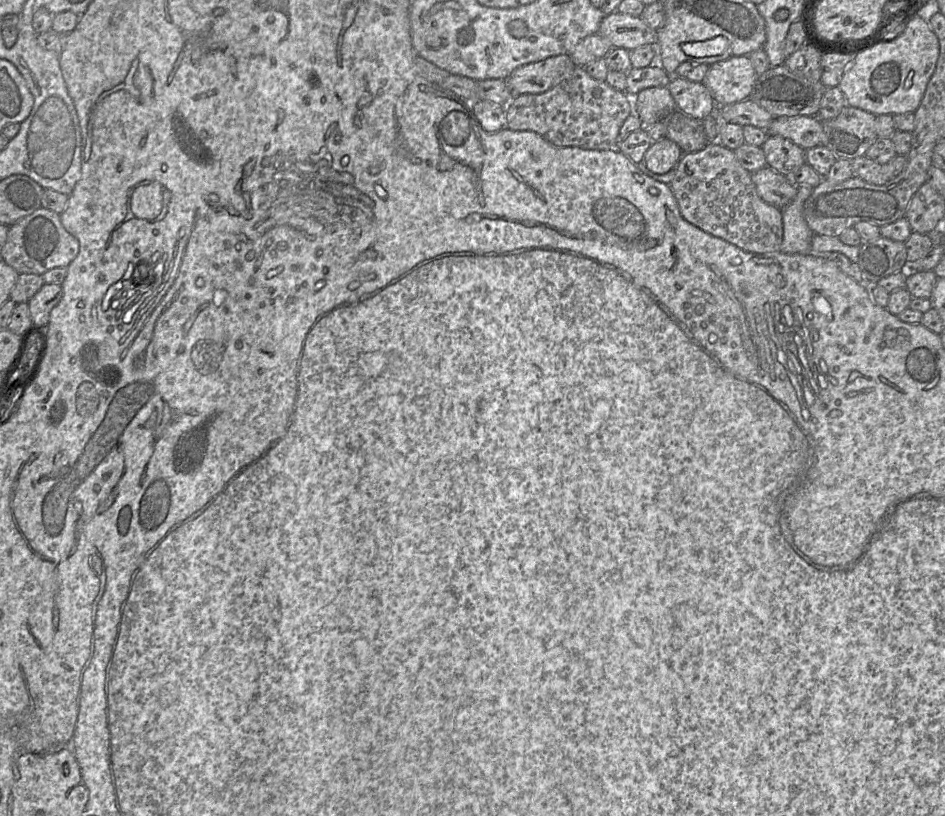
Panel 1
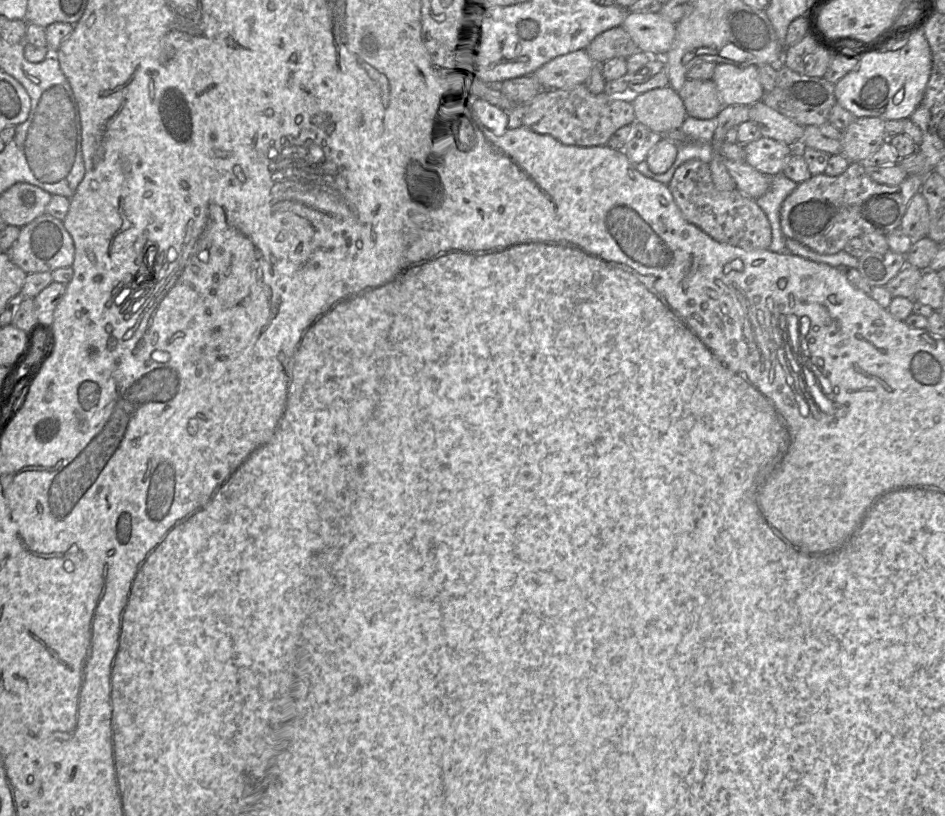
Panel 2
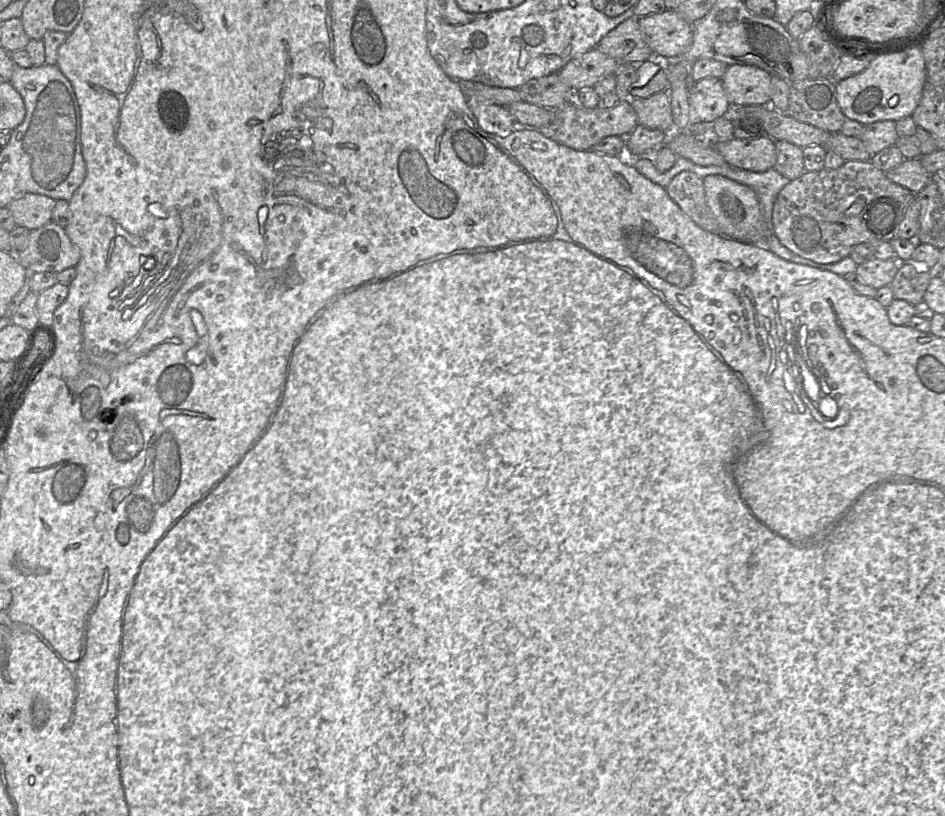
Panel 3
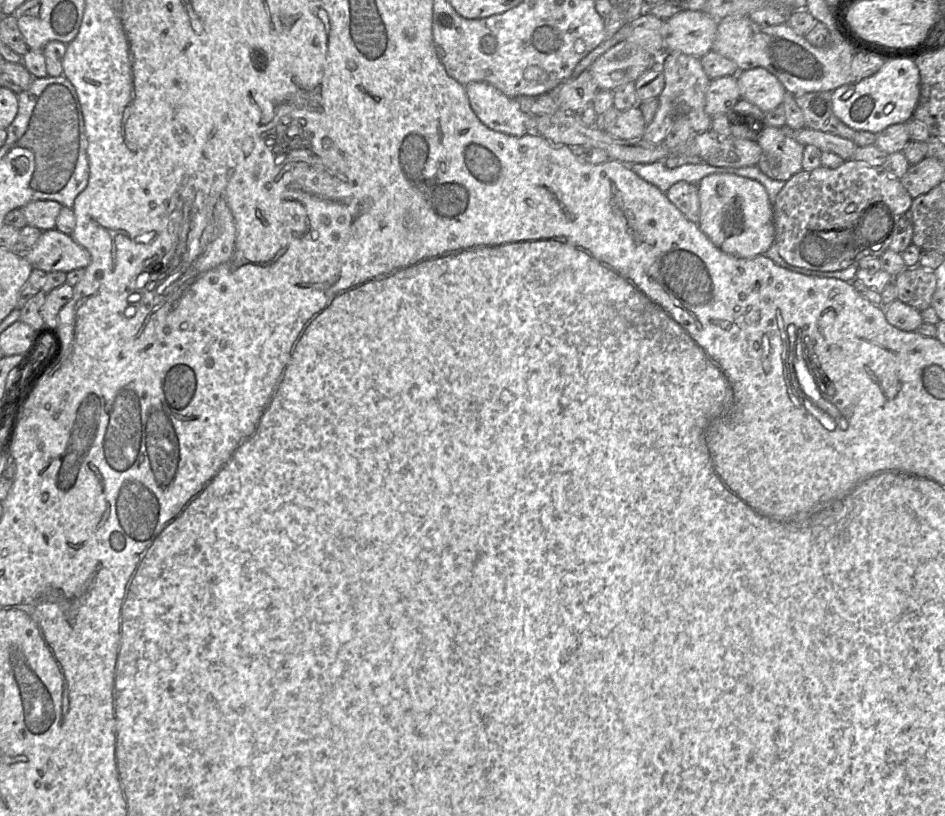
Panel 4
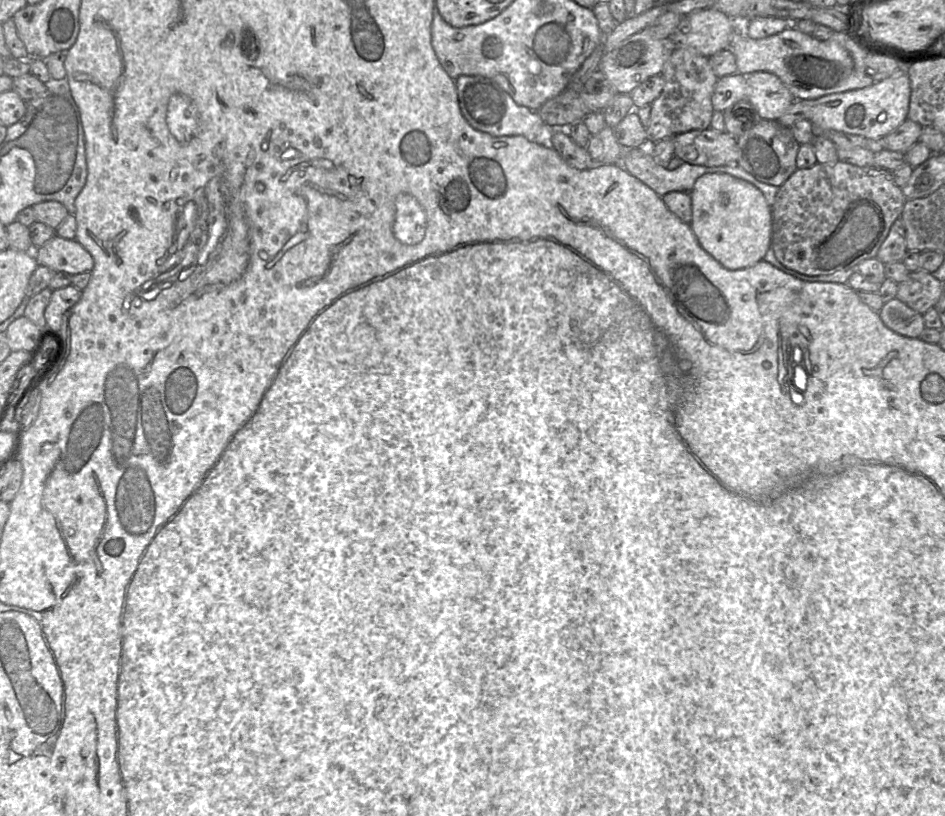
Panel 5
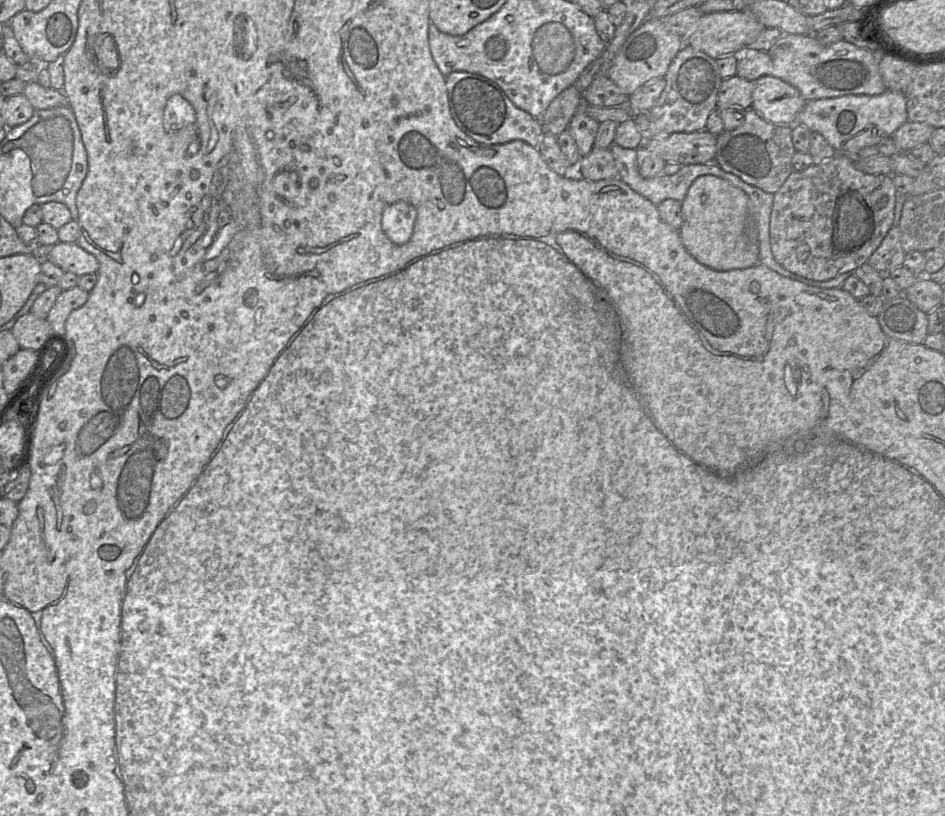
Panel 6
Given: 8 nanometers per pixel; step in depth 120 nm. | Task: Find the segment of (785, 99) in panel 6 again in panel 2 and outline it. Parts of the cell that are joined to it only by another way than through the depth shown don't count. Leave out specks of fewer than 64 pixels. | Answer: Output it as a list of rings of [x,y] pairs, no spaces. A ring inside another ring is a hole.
[[[716,64],[712,80],[723,106],[751,106],[762,100],[765,91],[759,80],[758,69],[753,64]]]

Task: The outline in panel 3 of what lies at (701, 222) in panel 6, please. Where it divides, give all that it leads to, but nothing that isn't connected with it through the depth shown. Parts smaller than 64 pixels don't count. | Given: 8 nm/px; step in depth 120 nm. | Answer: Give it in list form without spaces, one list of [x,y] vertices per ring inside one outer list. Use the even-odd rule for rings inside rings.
[[[720,175],[706,176],[703,180],[706,201],[718,223],[719,235],[742,243],[765,246],[767,228],[765,227],[759,199],[755,191],[749,186]]]

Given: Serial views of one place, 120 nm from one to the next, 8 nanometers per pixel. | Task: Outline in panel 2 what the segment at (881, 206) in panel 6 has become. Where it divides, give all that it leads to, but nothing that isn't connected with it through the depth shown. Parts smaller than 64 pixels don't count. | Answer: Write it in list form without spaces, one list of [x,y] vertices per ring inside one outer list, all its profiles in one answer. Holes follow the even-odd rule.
[[[851,162],[845,172],[838,176],[828,176],[825,173],[813,175],[808,180],[798,184],[796,189],[784,200],[780,210],[781,229],[786,238],[793,239],[813,251],[831,255],[842,251],[846,243],[855,237],[866,233],[878,233],[887,236],[899,228],[902,218],[912,197],[920,192],[925,175],[908,175],[900,184],[889,186],[871,179],[860,162]]]

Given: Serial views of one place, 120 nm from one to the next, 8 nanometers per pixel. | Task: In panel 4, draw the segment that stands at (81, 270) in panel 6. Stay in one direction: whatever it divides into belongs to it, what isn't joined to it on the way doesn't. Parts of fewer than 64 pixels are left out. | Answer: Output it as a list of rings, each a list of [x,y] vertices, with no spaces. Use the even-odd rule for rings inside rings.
[[[56,228],[42,231],[37,243],[24,256],[33,268],[46,273],[85,269],[91,262],[84,247]]]

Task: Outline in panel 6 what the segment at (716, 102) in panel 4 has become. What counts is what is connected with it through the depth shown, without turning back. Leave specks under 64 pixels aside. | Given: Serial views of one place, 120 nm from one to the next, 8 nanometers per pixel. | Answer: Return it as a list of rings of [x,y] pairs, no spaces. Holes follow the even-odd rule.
[[[737,75],[723,79],[717,97],[717,110],[726,107],[752,108],[754,81]]]

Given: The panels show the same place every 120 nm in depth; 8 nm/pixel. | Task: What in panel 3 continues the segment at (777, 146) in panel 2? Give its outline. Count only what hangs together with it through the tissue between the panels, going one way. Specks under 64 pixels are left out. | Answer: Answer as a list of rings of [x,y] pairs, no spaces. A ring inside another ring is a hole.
[[[765,135],[753,139],[715,141],[713,144],[729,166],[752,172],[765,172],[773,169],[776,163],[775,143],[775,140]]]

